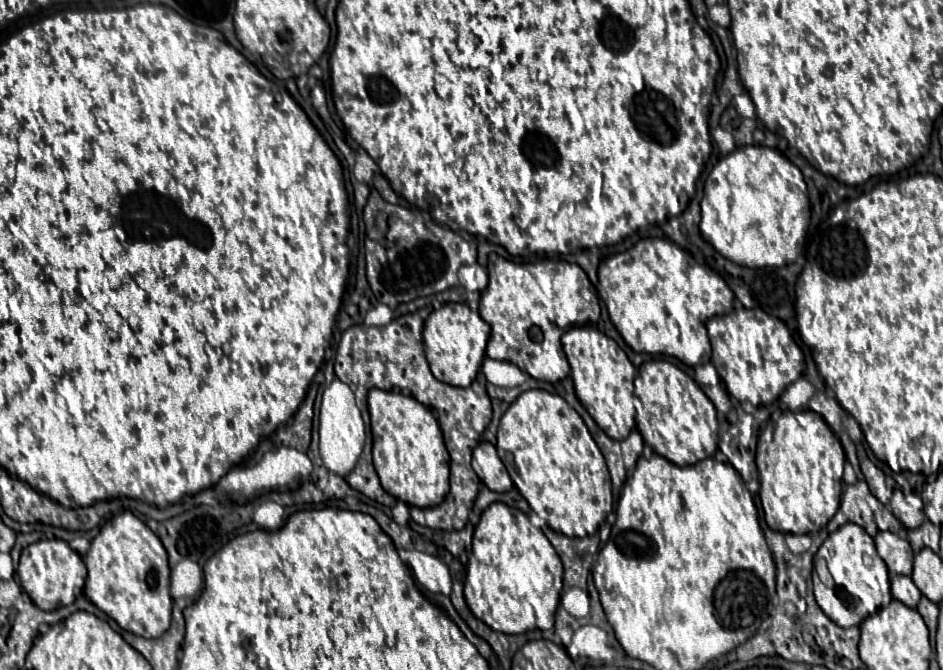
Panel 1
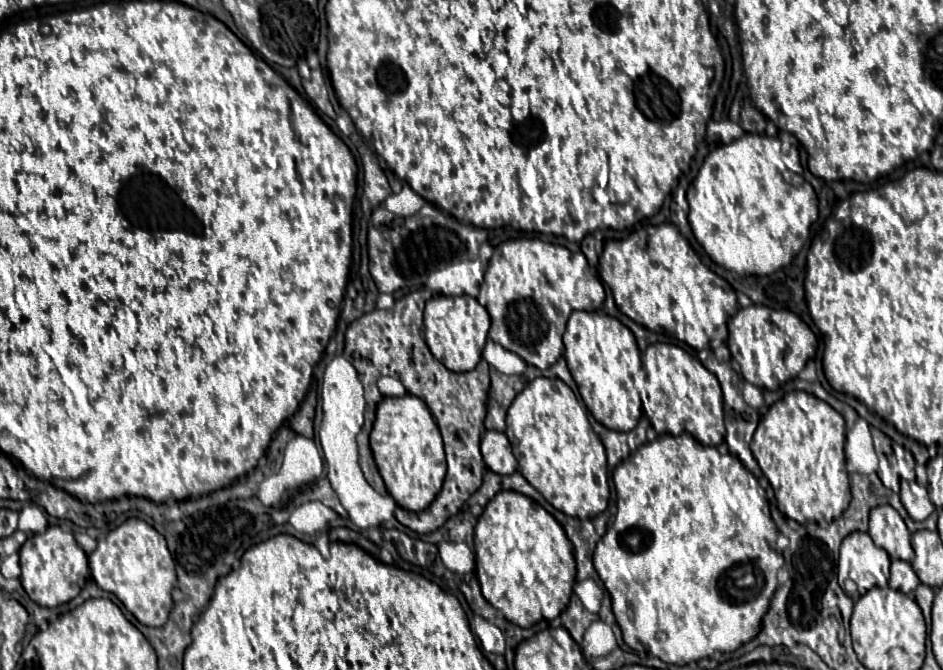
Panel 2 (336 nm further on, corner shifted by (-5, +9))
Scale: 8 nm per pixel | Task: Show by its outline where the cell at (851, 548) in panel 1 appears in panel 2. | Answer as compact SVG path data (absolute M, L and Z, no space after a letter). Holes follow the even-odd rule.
M854 532L848 538L844 538L842 548L840 548L840 584L844 584L846 578L852 578L858 584L858 592L864 594L866 590L874 586L888 586L888 568L890 568L890 558L882 548L876 548L872 538L864 532Z

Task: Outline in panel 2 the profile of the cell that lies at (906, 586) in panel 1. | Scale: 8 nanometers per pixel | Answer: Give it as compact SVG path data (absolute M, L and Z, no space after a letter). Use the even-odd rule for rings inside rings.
M892 560L890 580L888 580L890 588L900 590L900 592L912 596L918 584L920 584L920 580L918 580L918 576L914 574L914 570L912 570L912 566L908 562L904 562L904 560Z

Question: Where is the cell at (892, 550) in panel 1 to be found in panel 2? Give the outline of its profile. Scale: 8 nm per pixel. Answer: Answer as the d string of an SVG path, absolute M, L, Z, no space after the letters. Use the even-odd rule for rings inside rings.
M876 506L870 510L868 534L878 548L884 548L890 558L896 560L914 560L914 550L910 546L910 532L902 516L890 506Z

